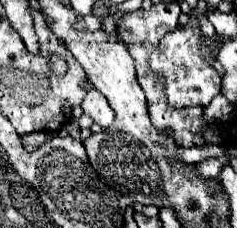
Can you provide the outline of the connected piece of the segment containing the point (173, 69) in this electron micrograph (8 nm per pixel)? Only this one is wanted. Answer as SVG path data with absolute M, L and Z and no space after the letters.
M191 20L187 26L181 26L175 32L169 32L165 40L161 40L159 48L149 56L149 68L165 80L165 98L173 108L187 106L207 106L221 90L221 76L213 68L211 62L201 58L199 42L205 40L211 46L211 40L199 32L197 20Z

